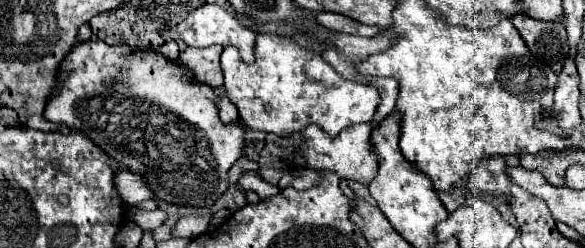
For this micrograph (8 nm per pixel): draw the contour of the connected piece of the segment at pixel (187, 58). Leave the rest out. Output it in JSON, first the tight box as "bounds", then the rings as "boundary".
{"bounds":[179,45,223,89],"boundary":[[[219,45],[205,47],[205,49],[187,47],[185,51],[181,51],[179,61],[185,63],[187,67],[191,67],[193,75],[199,77],[201,83],[217,89],[217,87],[223,87],[223,73],[219,67],[221,51],[223,51],[223,47],[219,47]]]}

